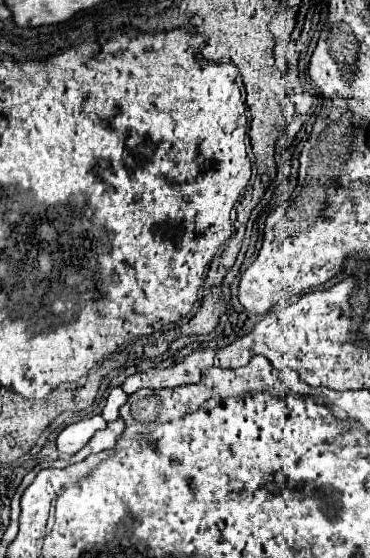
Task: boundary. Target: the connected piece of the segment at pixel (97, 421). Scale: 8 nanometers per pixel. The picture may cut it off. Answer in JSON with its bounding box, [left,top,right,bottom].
[57,416,107,456]

